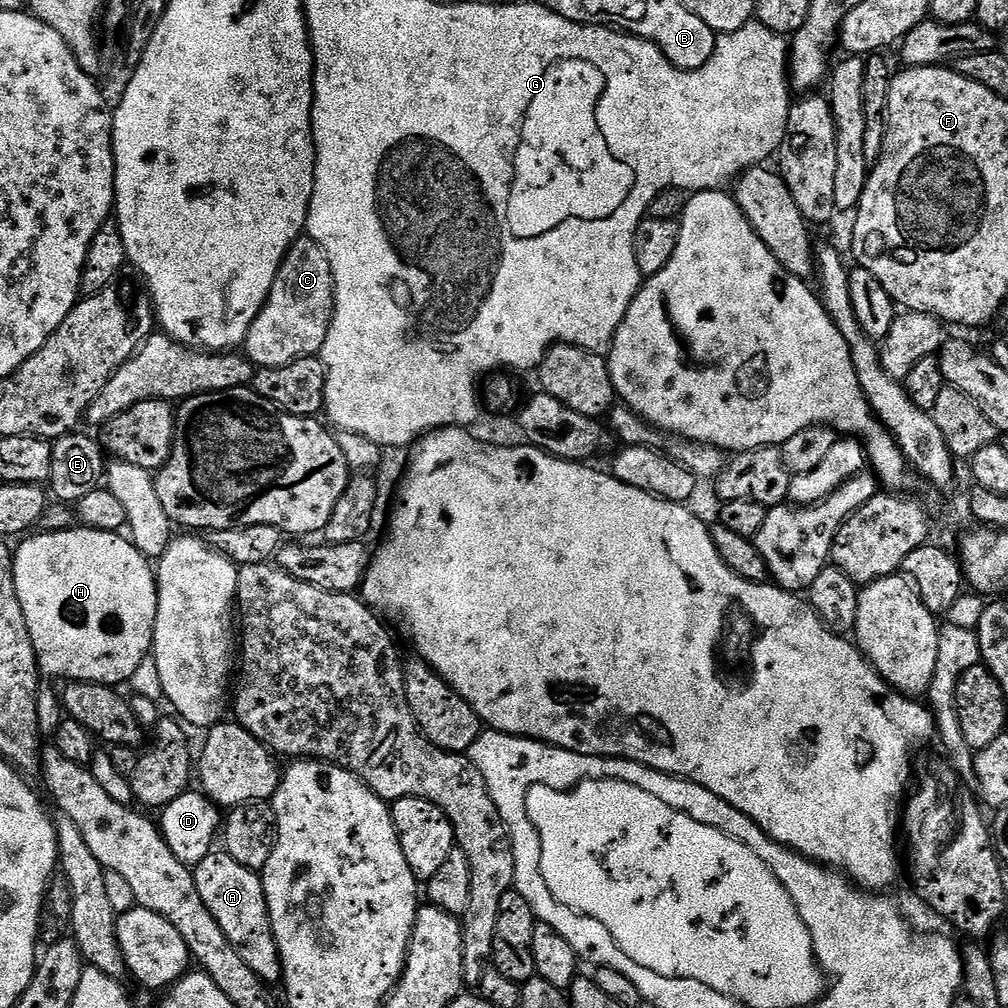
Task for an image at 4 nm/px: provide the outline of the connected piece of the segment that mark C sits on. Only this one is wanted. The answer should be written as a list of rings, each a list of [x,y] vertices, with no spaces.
[[[295,240],[274,278],[272,293],[254,318],[242,345],[247,359],[256,368],[277,368],[307,356],[316,356],[326,342],[336,305],[336,283],[332,267],[313,240]]]

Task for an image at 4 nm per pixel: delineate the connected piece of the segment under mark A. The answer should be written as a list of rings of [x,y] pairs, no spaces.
[[[213,850],[194,867],[194,882],[206,910],[214,914],[214,922],[222,926],[222,934],[226,934],[228,941],[236,947],[242,962],[246,962],[246,966],[250,966],[260,980],[279,981],[282,976],[280,951],[270,922],[261,873],[252,872],[239,862],[234,862],[228,852]]]

